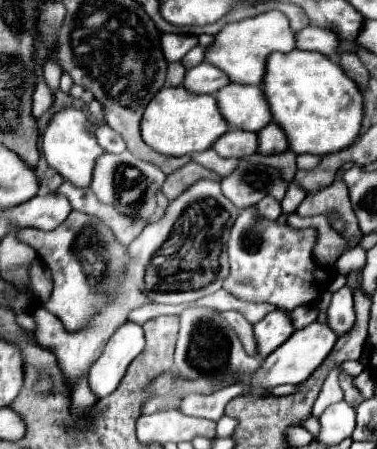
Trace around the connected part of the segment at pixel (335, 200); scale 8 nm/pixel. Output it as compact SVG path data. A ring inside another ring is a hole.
M343 168L337 172L335 180L317 190L317 192L307 192L305 200L299 204L297 208L297 214L329 214L329 212L339 212L345 220L345 232L343 236L349 242L349 248L353 248L353 244L361 238L361 230L357 226L357 218L355 218L355 212L351 208L351 202L349 202L349 192L347 192L347 186L343 184L341 176L343 176Z

